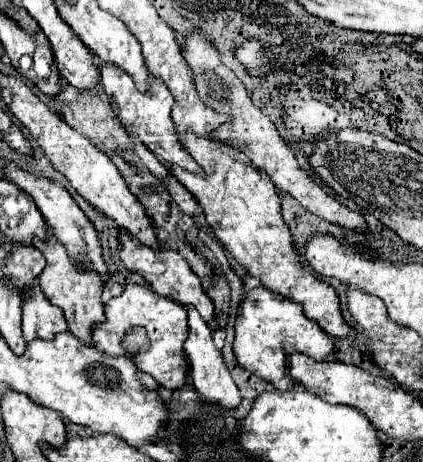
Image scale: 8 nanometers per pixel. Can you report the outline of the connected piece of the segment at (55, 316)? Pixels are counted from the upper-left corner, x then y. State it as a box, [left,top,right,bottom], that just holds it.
[23,276,67,342]

